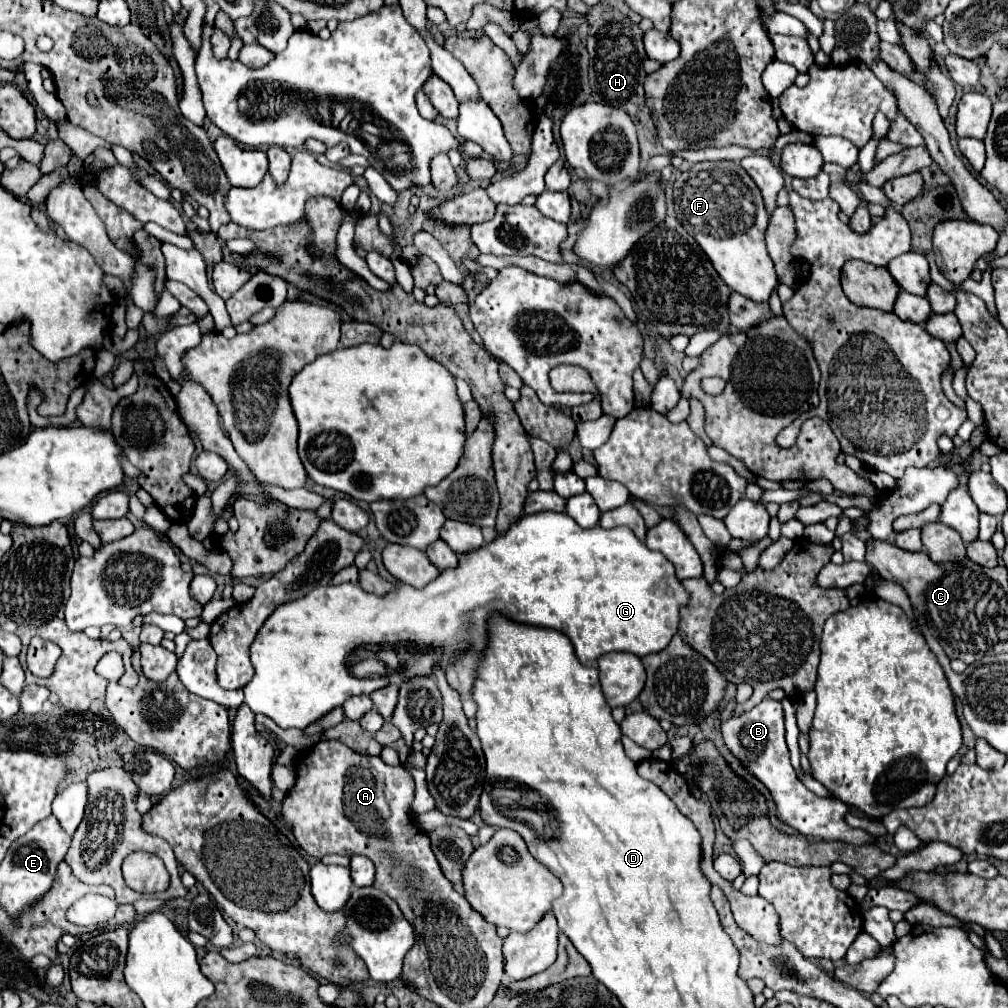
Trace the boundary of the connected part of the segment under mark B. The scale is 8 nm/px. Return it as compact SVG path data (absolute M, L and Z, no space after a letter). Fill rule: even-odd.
M763 699L759 705L755 705L751 711L745 711L741 715L731 717L721 725L725 745L731 749L731 753L743 761L749 771L759 777L767 789L771 791L775 803L777 803L777 815L787 825L795 827L803 835L817 835L825 841L847 841L853 845L861 845L867 841L873 841L873 837L863 829L851 829L843 817L847 813L847 805L839 799L825 799L811 793L795 775L791 761L789 761L789 749L785 743L785 727L783 727L783 709L779 701Z

